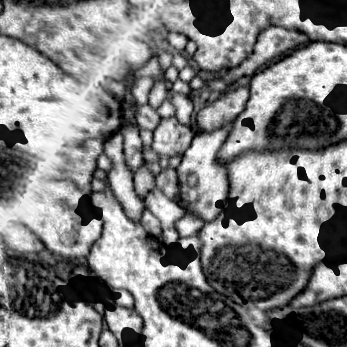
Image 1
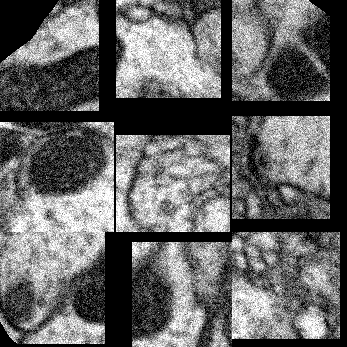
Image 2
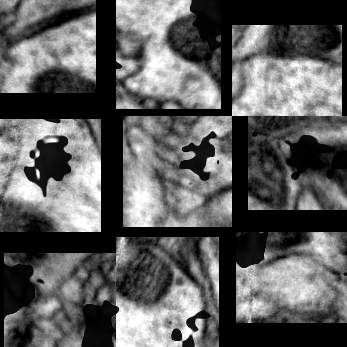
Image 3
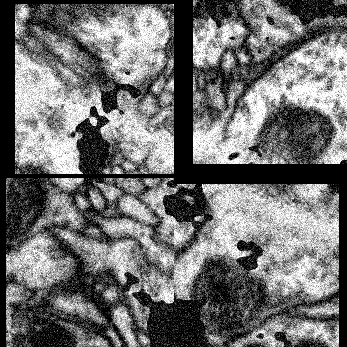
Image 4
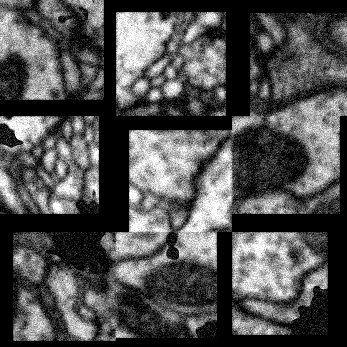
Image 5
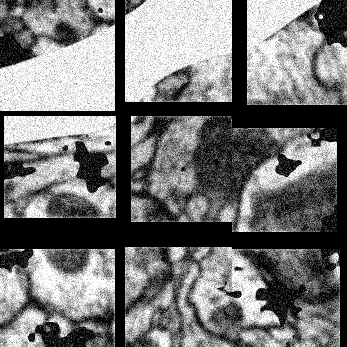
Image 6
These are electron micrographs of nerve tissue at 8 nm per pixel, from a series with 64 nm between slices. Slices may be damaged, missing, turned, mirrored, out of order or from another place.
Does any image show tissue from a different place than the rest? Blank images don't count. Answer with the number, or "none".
6

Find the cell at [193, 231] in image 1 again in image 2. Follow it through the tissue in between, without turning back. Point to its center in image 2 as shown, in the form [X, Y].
[152, 164]

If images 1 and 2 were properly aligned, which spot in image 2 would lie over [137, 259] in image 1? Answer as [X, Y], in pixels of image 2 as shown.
[154, 59]

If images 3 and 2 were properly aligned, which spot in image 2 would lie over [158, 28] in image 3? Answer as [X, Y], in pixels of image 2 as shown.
[130, 38]

